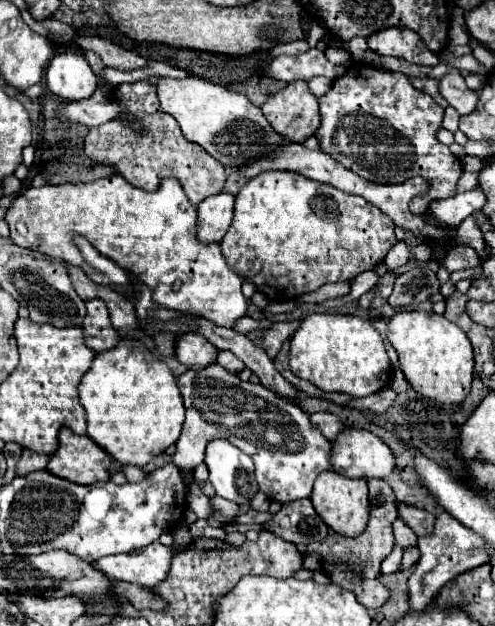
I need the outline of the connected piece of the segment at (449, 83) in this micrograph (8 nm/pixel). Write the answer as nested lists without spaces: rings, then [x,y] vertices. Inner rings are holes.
[[[456,69],[448,71],[440,79],[438,91],[448,101],[448,105],[452,105],[460,115],[468,115],[470,111],[474,111],[474,105],[478,103],[478,93],[466,87],[464,77]]]

